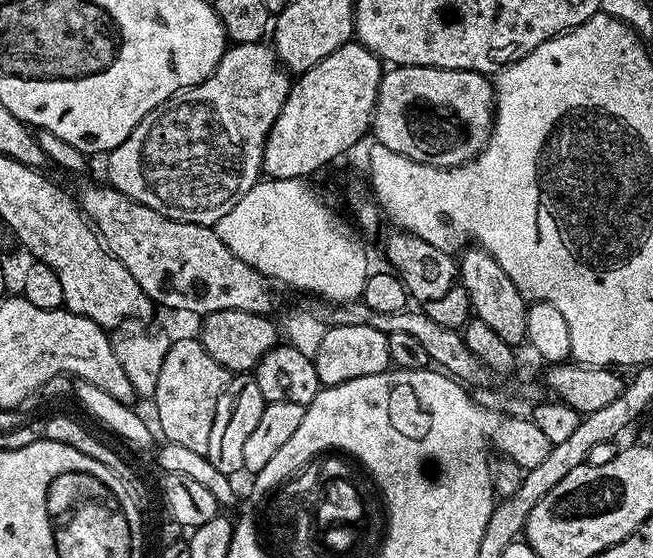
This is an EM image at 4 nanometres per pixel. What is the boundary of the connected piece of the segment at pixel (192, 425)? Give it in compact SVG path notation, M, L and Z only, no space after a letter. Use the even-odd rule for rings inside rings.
M199 338L173 339L168 345L166 358L162 358L162 371L158 374L154 393L159 435L164 435L163 439L169 444L186 446L186 450L194 450L194 454L207 456L210 430L214 427L214 410L229 379L228 369L206 354L206 346Z

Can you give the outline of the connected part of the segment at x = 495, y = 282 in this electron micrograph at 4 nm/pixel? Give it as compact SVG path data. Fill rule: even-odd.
M479 246L469 247L459 257L458 267L459 281L466 286L475 319L486 322L490 330L495 330L502 337L502 342L513 346L523 345L526 341L526 310L529 301L520 293L518 286L510 282L510 274L506 274L496 259Z

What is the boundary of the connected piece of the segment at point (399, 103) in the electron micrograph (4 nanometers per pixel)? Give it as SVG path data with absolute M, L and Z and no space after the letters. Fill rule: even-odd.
M392 66L381 75L378 86L376 108L372 111L371 135L375 143L381 144L386 150L394 150L394 154L402 154L414 162L429 164L435 168L458 168L467 160L473 160L485 146L488 137L492 134L492 121L494 119L494 84L485 73L454 70L453 68L423 68L422 66Z

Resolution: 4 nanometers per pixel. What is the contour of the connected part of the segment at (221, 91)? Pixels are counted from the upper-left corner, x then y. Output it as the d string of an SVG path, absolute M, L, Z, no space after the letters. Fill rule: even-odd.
M264 42L259 44L232 44L225 47L218 66L201 84L195 84L189 88L183 88L180 92L175 92L166 102L162 102L157 108L150 110L150 114L146 114L146 118L142 118L142 122L138 122L138 126L134 126L134 130L126 138L126 142L122 142L114 151L107 153L107 183L111 187L117 188L122 194L126 194L134 202L142 202L142 206L150 206L150 210L158 210L158 214L162 214L171 220L181 220L187 224L215 226L222 218L222 214L230 214L230 210L234 210L234 206L238 206L241 198L261 179L266 138L286 102L289 87L289 73L276 59L275 47Z

